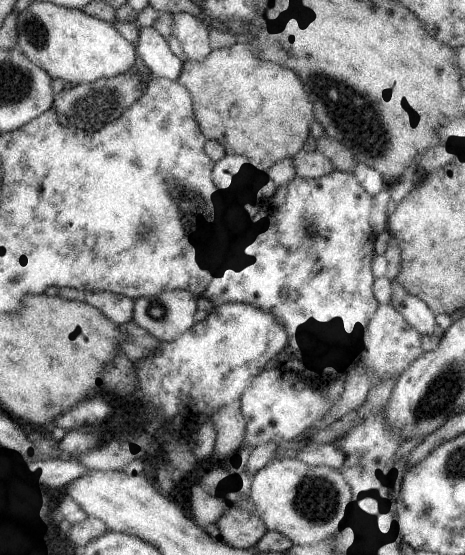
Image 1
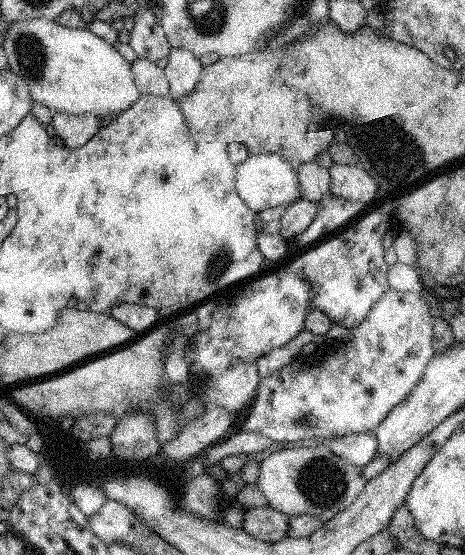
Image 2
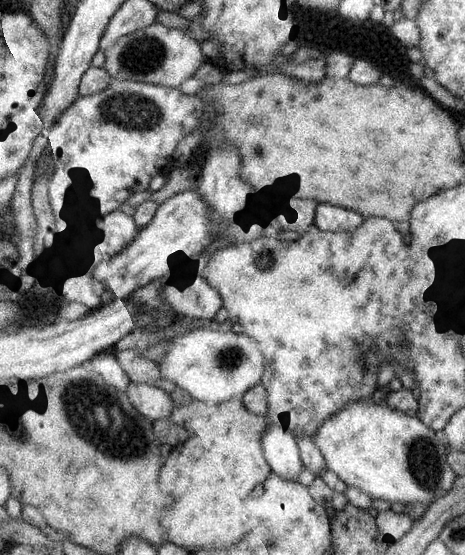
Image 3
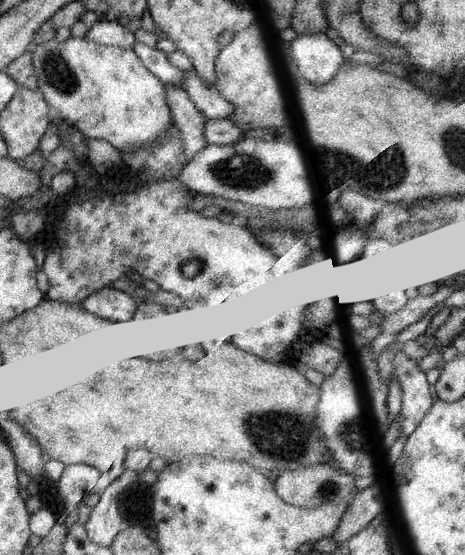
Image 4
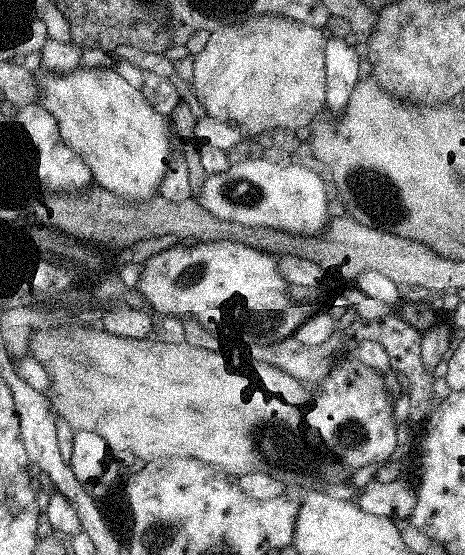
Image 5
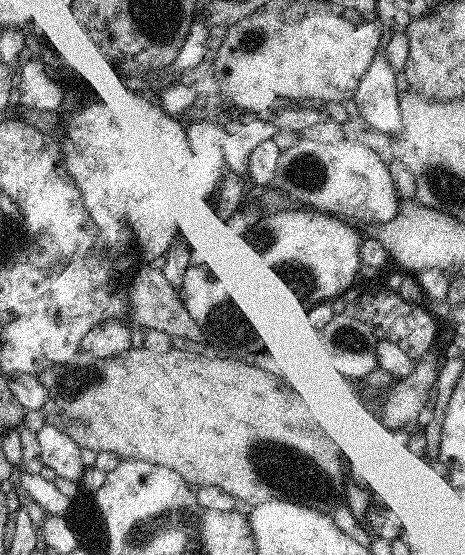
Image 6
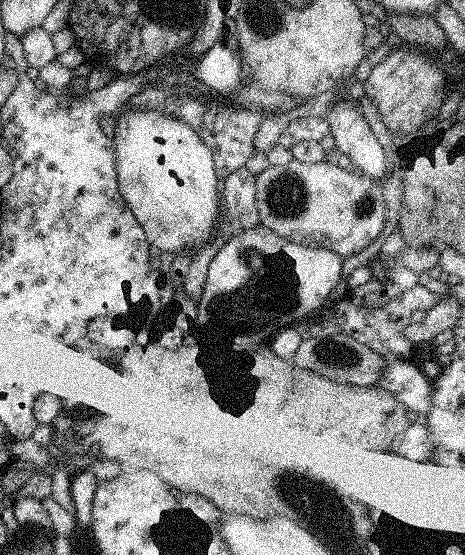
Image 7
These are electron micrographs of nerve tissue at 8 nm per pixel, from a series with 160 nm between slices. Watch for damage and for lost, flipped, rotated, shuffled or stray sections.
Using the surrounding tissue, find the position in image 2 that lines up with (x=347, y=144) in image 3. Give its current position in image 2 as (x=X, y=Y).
(x=110, y=365)

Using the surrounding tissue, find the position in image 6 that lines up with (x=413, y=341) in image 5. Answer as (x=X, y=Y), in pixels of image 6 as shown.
(x=420, y=327)

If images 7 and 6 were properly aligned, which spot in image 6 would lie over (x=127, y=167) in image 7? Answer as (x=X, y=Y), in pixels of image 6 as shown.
(x=100, y=197)

